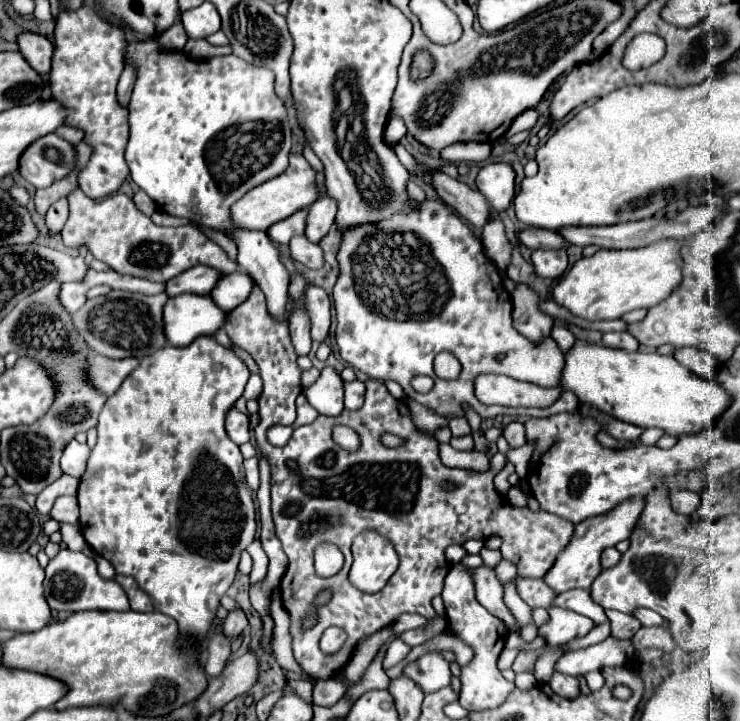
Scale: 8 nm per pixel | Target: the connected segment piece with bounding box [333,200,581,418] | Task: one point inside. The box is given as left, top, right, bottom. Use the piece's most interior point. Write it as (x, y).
(410, 287)

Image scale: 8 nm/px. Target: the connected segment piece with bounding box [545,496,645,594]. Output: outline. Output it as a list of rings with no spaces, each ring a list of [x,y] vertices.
[[[631,496],[625,502],[621,502],[613,512],[593,516],[593,518],[577,524],[575,534],[571,538],[571,544],[557,556],[553,568],[545,576],[547,586],[553,588],[557,594],[565,592],[565,590],[573,590],[573,588],[591,588],[591,582],[601,572],[601,564],[599,564],[601,552],[631,536],[643,508],[645,508],[645,498],[643,496]]]

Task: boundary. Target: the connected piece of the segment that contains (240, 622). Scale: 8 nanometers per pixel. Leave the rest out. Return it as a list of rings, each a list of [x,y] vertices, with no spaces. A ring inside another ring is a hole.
[[[231,610],[229,616],[221,622],[221,630],[229,640],[235,640],[237,636],[241,636],[245,628],[247,628],[247,618],[243,610]]]

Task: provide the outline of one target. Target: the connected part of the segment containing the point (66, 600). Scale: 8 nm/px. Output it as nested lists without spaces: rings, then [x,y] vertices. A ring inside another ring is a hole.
[[[61,550],[45,568],[45,600],[51,610],[65,610],[65,612],[79,612],[79,610],[129,610],[129,600],[123,588],[113,582],[105,580],[97,572],[97,562],[81,552]]]

